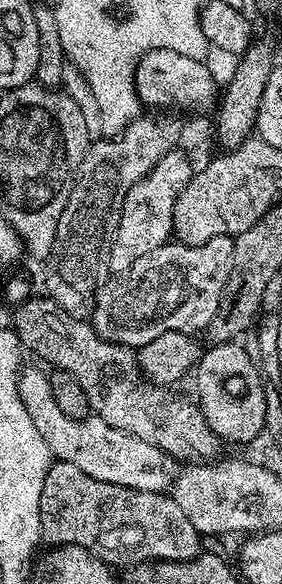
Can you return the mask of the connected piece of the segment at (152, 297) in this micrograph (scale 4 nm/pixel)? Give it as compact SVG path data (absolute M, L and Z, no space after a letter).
M230 233L213 236L205 244L186 246L169 240L161 248L141 256L133 268L103 283L95 296L91 327L105 340L138 348L149 344L161 332L198 335L217 316L229 272L233 268L234 237Z

